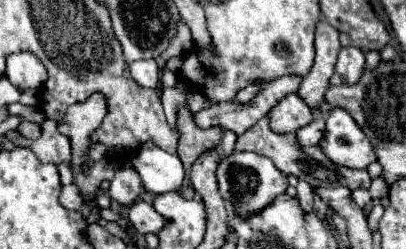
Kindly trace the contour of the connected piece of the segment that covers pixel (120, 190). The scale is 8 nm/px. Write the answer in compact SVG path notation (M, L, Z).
M117 169L109 187L109 197L123 207L129 207L141 193L141 179L131 169Z

